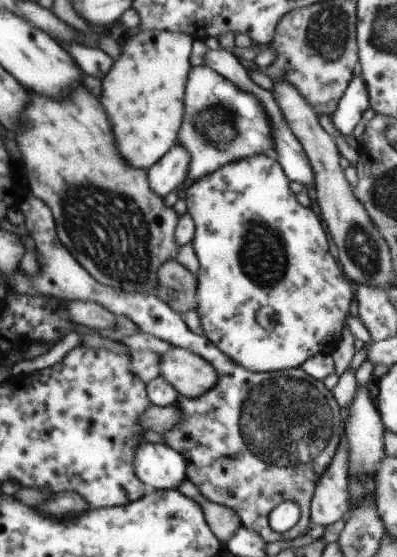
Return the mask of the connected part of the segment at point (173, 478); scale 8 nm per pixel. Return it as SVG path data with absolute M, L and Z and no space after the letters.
M143 442L134 455L134 473L149 490L166 491L185 480L185 460L165 443Z

